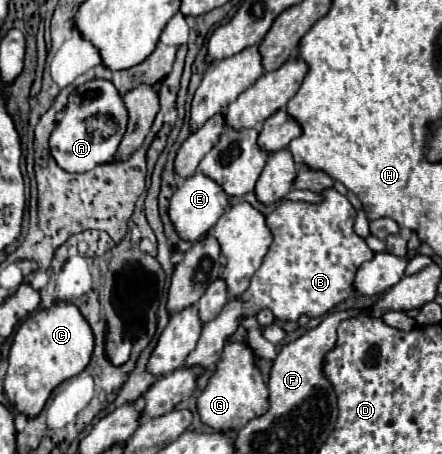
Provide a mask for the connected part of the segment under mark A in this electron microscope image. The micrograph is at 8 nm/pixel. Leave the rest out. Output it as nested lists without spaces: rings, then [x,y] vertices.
[[[89,80],[69,94],[63,116],[49,138],[49,148],[57,166],[65,172],[87,172],[113,160],[125,126],[127,114],[117,88],[109,80]]]

